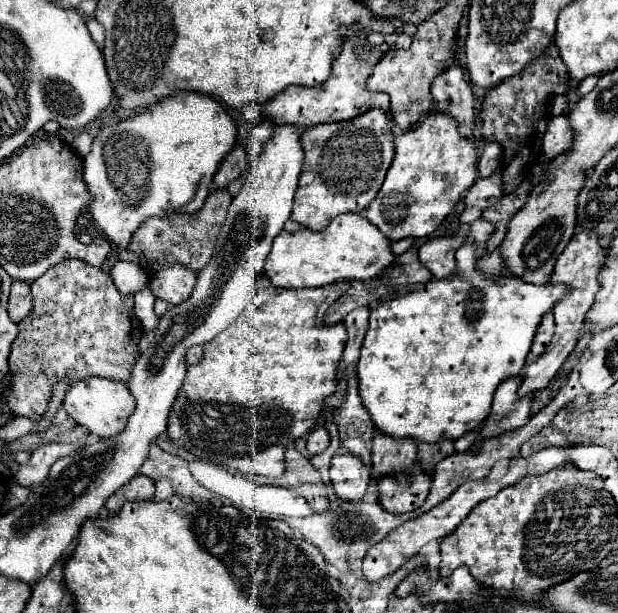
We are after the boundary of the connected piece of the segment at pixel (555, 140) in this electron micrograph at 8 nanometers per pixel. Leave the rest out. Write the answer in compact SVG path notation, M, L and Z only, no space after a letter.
M551 117L549 127L543 135L543 153L547 157L555 157L561 149L569 149L569 121L567 117Z

